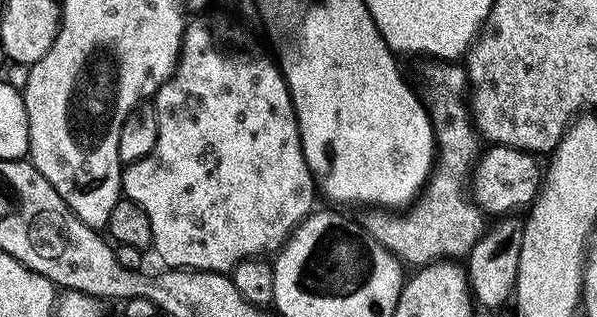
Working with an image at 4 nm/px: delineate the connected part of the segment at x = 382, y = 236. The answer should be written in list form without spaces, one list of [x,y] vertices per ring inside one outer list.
[[[428,60],[425,63],[418,93],[428,110],[428,119],[436,137],[437,151],[432,173],[416,201],[403,212],[372,208],[362,218],[364,229],[401,263],[412,265],[412,268],[429,266],[444,259],[463,259],[486,229],[486,214],[470,197],[470,183],[482,153],[482,139],[472,121],[467,69],[456,60]]]

